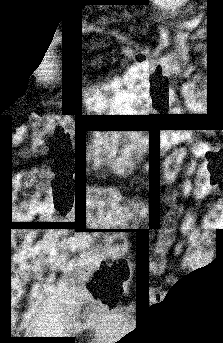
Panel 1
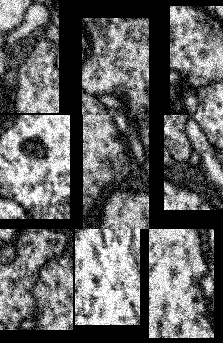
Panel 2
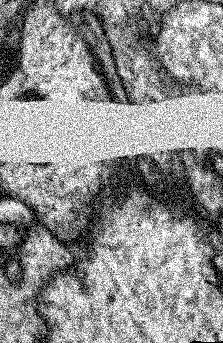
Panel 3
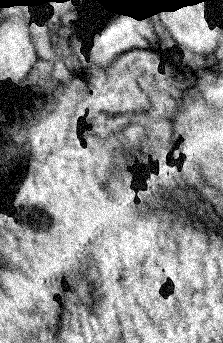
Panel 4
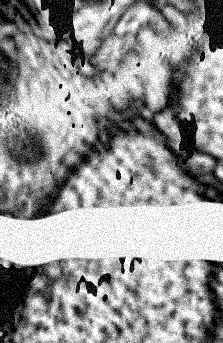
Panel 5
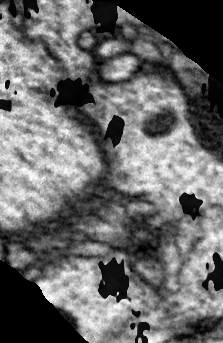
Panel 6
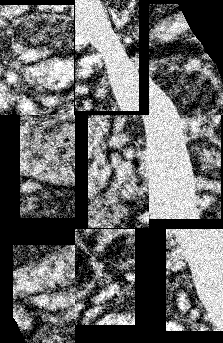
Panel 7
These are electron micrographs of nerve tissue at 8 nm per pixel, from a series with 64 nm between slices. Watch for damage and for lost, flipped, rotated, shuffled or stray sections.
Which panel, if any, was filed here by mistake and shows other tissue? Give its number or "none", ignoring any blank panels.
7

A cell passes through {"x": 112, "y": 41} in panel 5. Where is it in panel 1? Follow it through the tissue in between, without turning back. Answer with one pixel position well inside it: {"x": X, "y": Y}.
{"x": 201, "y": 95}

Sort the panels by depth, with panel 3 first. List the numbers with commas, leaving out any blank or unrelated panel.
3, 2, 6, 4, 1, 5

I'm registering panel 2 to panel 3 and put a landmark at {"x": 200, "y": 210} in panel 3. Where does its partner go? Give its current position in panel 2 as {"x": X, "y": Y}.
{"x": 215, "y": 202}

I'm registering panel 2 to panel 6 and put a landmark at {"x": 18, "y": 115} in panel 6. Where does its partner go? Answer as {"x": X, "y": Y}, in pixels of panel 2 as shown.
{"x": 99, "y": 265}

